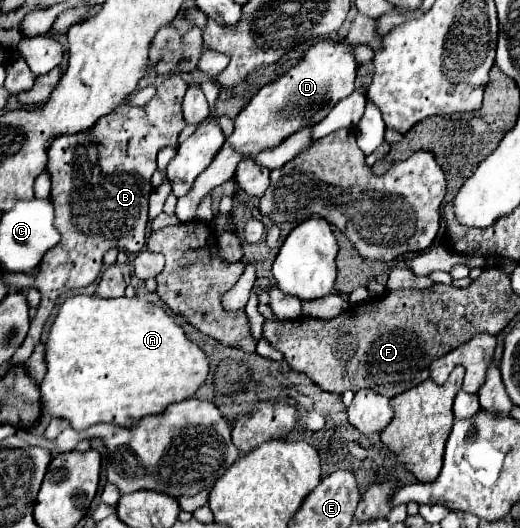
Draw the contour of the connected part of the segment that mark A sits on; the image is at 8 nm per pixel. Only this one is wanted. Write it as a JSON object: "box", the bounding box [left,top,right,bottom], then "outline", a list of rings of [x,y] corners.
{"box":[41,295,207,431],"outline":[[[73,295],[65,299],[45,341],[47,373],[41,381],[41,409],[51,417],[67,419],[75,431],[97,423],[133,425],[145,415],[161,413],[167,405],[191,397],[207,377],[207,357],[191,343],[183,329],[155,303],[141,297],[103,299],[99,295]]]}

